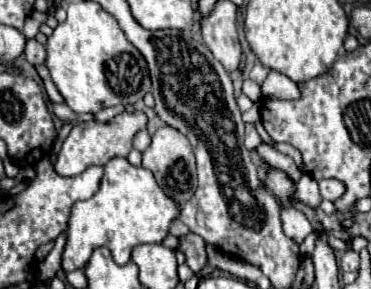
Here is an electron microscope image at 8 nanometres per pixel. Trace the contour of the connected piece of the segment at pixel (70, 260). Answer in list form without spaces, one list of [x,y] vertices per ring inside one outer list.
[[[115,157],[105,165],[99,191],[87,199],[77,201],[69,217],[69,237],[63,251],[63,269],[73,271],[85,267],[95,247],[109,247],[117,265],[129,263],[133,247],[141,243],[163,243],[169,235],[169,225],[179,217],[175,199],[161,191],[153,173],[145,167],[133,167],[127,159]]]

